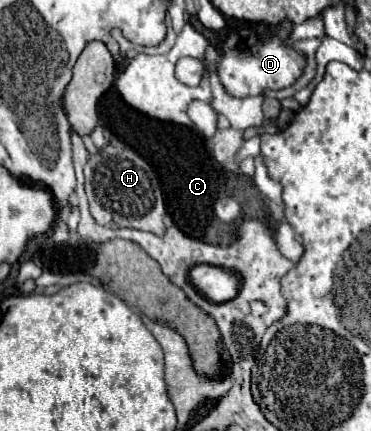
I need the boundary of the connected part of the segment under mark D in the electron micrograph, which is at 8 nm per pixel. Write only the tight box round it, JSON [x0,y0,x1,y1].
[217,21,305,97]

